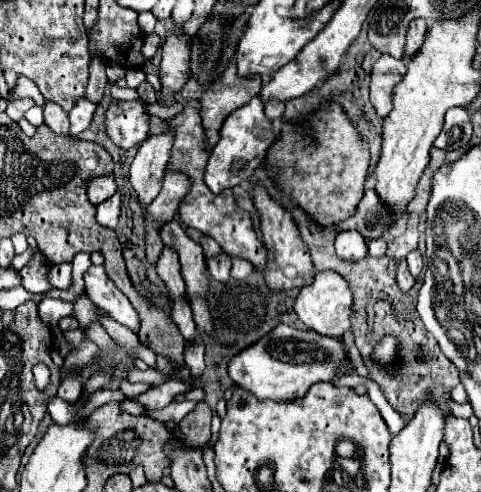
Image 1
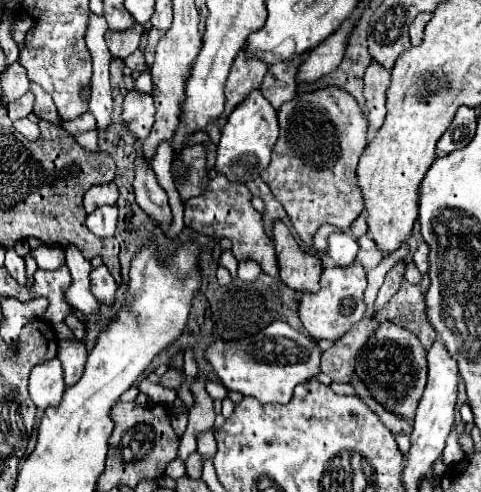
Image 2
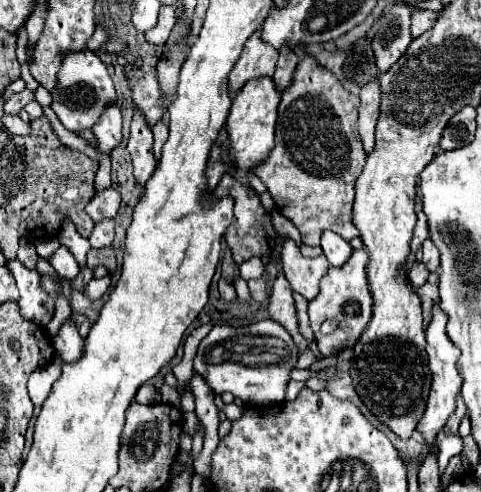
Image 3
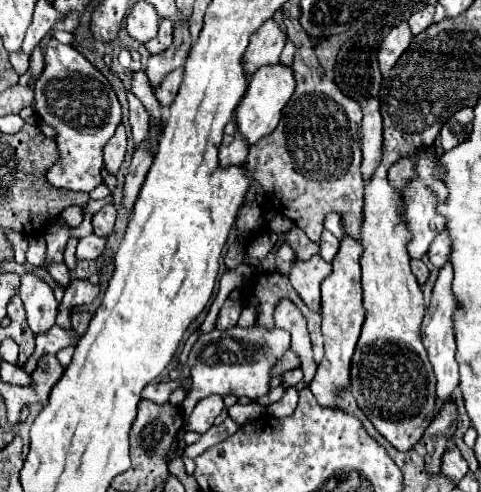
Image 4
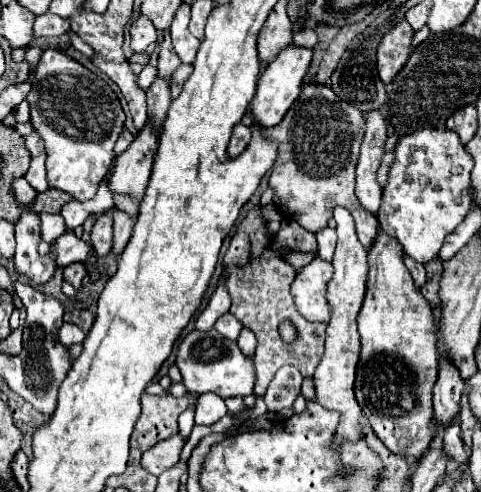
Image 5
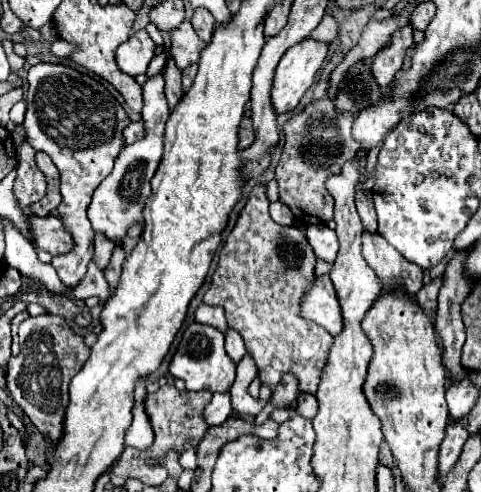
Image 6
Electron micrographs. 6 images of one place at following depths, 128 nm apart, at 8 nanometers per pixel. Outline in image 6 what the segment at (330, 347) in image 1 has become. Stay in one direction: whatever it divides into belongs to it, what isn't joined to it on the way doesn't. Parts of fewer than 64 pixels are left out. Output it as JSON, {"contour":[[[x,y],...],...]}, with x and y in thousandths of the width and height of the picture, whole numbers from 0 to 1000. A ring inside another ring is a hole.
{"contour":[[[412,654],[395,659],[378,679],[366,720],[358,724],[353,760],[362,768],[383,772],[387,789],[403,793],[403,797],[412,797],[412,793],[470,797],[486,776],[491,744],[466,711],[466,679],[441,663],[428,663],[428,659],[412,659]],[[387,911],[383,915],[383,923],[378,923],[378,931],[374,931],[374,947],[383,951],[383,955],[407,955],[407,919],[403,919],[403,911]]]}

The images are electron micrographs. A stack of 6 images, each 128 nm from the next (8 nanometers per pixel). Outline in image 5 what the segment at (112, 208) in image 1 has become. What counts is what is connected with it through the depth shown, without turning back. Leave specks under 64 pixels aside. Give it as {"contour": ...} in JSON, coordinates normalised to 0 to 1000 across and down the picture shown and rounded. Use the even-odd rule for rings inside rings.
{"contour":[[[137,467],[129,480],[121,480],[108,492],[108,512],[116,524],[116,537],[125,545],[150,537],[150,533],[179,533],[183,524],[183,496],[175,488],[162,488],[162,480],[154,476],[154,467]]]}

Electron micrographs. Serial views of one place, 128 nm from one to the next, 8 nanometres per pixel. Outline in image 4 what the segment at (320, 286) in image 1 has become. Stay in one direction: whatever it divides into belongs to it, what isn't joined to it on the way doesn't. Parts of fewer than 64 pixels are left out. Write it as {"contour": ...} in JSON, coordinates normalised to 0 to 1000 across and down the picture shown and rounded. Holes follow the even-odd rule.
{"contour":[[[719,472],[711,480],[703,516],[690,528],[690,557],[669,573],[669,683],[674,683],[674,728],[661,740],[657,764],[644,776],[644,793],[669,825],[703,829],[699,813],[711,793],[728,785],[728,732],[740,711],[748,667],[757,654],[753,626],[753,581],[748,581],[748,520],[753,500],[732,488]]]}

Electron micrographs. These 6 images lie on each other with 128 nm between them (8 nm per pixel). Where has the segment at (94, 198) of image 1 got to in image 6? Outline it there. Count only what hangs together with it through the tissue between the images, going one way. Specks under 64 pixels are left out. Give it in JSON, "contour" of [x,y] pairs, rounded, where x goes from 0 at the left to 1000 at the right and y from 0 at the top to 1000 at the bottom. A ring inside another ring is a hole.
{"contour":[[[200,476],[200,484],[195,484],[195,537],[200,537],[208,549],[220,549],[229,524],[233,524],[233,512],[237,512],[233,492],[229,492],[220,480]]]}

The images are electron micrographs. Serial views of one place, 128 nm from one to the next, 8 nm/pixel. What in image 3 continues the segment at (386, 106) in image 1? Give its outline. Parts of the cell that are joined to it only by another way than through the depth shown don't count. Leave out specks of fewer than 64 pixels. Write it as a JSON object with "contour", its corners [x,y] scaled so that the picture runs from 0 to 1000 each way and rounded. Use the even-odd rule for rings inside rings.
{"contour":[[[769,163],[748,183],[748,240],[744,240],[744,268],[757,293],[761,309],[773,309],[778,301],[778,264],[790,236],[790,171],[782,163]]]}

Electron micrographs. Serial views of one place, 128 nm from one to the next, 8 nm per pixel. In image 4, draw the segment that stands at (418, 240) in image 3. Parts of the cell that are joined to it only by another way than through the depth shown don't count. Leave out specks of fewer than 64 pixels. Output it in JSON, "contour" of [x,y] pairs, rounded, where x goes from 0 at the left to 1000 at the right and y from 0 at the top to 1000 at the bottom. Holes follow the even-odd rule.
{"contour":[[[850,321],[832,323],[807,346],[809,374],[827,386],[836,386],[844,376],[844,370],[861,358],[865,358],[865,350],[861,350],[861,333]]]}

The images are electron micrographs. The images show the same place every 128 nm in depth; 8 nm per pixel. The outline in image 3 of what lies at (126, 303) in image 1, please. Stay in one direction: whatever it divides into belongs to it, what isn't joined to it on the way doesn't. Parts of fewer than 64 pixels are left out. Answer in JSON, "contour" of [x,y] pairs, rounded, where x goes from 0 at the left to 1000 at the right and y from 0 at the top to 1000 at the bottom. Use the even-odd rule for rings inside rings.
{"contour":[[[220,561],[220,565],[191,565],[179,581],[175,581],[175,602],[179,606],[187,606],[191,610],[191,602],[216,602],[216,593],[225,589],[225,581],[229,581],[229,561]]]}

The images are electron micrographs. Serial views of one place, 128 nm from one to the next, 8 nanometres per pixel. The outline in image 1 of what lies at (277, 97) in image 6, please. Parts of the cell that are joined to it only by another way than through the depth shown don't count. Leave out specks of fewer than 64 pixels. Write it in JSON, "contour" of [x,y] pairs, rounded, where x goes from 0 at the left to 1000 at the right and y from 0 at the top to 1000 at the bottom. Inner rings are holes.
{"contour":[[[528,195],[516,211],[499,215],[491,228],[482,228],[470,240],[457,264],[457,289],[445,297],[428,337],[424,354],[428,378],[445,394],[453,394],[462,390],[462,382],[486,382],[491,374],[511,374],[545,333],[553,305],[565,297],[570,285],[574,285],[570,256],[565,244],[549,232],[549,207],[541,203],[541,195]]]}

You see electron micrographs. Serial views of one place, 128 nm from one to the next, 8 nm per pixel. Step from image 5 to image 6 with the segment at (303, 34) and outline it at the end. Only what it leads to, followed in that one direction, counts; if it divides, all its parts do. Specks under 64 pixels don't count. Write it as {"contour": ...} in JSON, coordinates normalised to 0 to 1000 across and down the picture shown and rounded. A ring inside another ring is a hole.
{"contour":[[[682,24],[682,28],[674,28],[669,45],[661,49],[661,57],[644,69],[644,77],[669,81],[669,85],[690,85],[690,81],[703,73],[703,65],[707,65],[707,49],[703,49],[699,37]]]}

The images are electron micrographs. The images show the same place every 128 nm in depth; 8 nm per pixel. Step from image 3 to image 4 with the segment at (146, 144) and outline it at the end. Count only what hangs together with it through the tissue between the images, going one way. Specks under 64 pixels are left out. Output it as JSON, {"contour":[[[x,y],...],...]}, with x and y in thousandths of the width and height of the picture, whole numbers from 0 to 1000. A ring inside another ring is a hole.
{"contour":[[[266,183],[266,207],[270,207],[270,256],[274,256],[274,276],[279,293],[291,293],[295,285],[308,280],[308,228],[299,211]]]}

